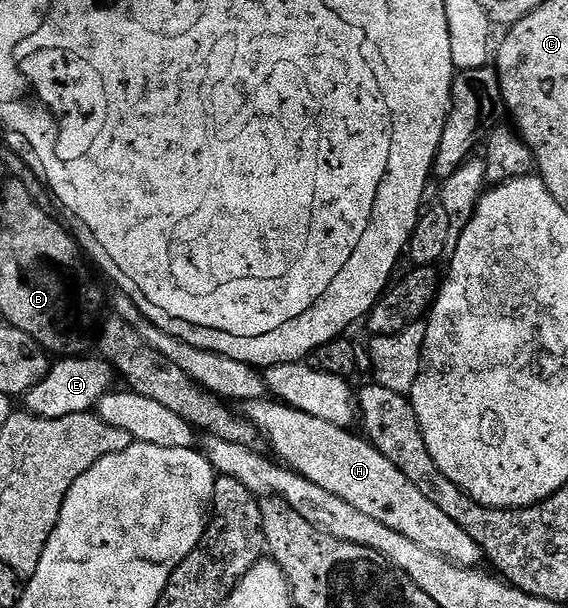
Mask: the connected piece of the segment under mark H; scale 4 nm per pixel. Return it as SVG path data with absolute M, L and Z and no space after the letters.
M255 400L245 404L244 410L245 418L270 442L279 455L277 458L291 471L312 481L312 485L336 493L336 497L348 501L348 505L360 509L360 513L380 521L380 525L388 525L388 529L396 529L396 533L408 537L408 541L416 541L416 545L444 557L449 563L474 569L481 564L478 562L483 562L480 545L476 545L452 517L447 517L433 501L428 501L428 497L424 497L384 453L377 451L369 439L292 409L281 401Z

